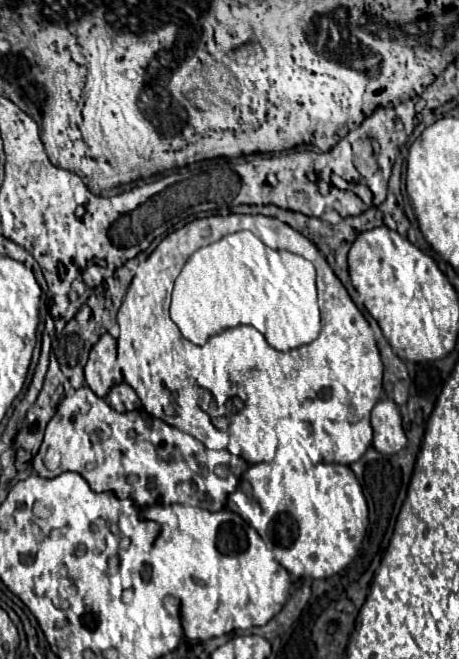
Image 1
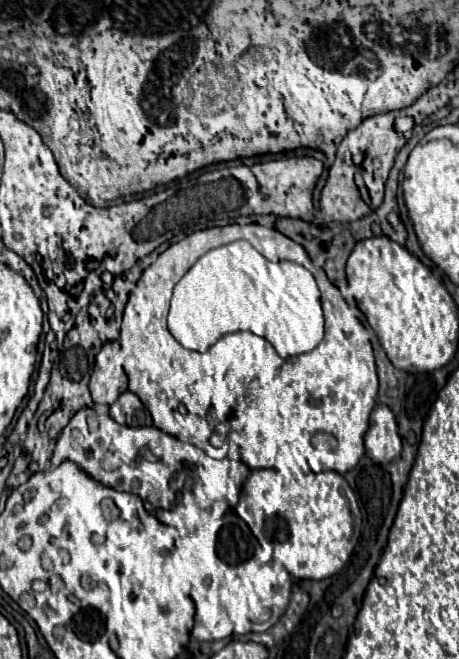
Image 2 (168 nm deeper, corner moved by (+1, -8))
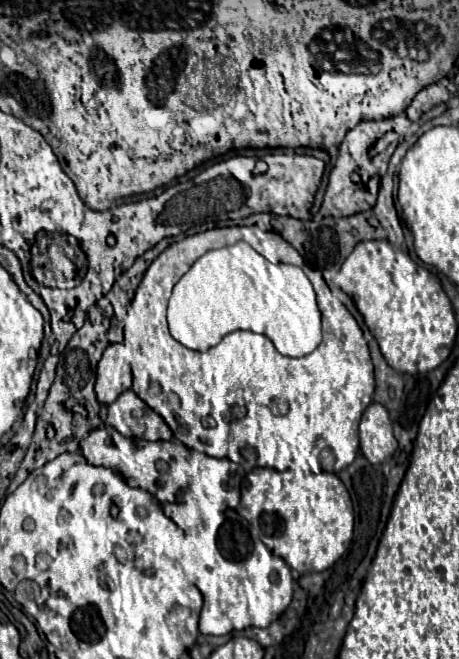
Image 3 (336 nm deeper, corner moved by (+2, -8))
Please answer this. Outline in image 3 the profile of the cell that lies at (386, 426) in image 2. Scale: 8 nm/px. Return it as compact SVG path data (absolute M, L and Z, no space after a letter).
M372 402L360 420L360 450L370 464L382 464L394 454L398 442L384 406Z

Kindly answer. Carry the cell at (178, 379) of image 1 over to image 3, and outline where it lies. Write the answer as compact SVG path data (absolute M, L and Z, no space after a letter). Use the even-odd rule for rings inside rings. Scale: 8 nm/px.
M230 226L230 228L206 230L206 232L188 236L180 242L174 242L150 264L150 268L146 270L146 274L136 290L132 304L128 308L128 318L124 320L124 344L132 348L132 356L134 356L132 390L152 410L156 410L166 420L166 424L174 432L174 440L182 442L190 450L198 450L198 452L204 452L214 458L224 458L224 454L228 450L228 458L232 462L238 462L238 464L244 462L248 468L253 468L252 470L254 468L272 468L276 450L278 450L278 436L280 436L292 448L296 448L300 454L304 454L304 458L308 460L310 466L318 466L324 472L340 472L342 468L352 464L352 460L356 458L356 452L358 452L358 422L360 422L360 416L366 410L366 406L372 402L372 394L374 394L372 360L370 360L368 344L366 344L362 330L356 324L354 316L330 292L322 274L318 270L312 270L310 266L306 266L302 256L282 236L278 236L278 250L276 250L278 260L286 262L286 264L294 264L304 270L304 274L308 276L308 280L314 286L314 292L318 298L318 308L322 312L324 340L312 354L308 354L304 358L282 356L274 348L274 344L268 336L256 334L256 332L242 332L242 330L230 332L228 336L222 338L222 342L218 346L214 346L202 354L202 352L188 350L186 346L180 346L180 342L176 342L168 332L166 306L168 306L168 298L172 294L174 284L182 278L182 274L186 274L190 270L190 266L192 266L192 262L196 262L196 258L204 256L208 250L230 246L240 240L248 242L256 252L268 254L268 252L264 252L264 248L268 246L268 238L256 236L252 226ZM248 388L254 388L256 394L248 394ZM228 406L232 406L230 408L232 414L230 414ZM228 418L232 418L232 426L230 426ZM268 418L272 418L272 420L268 420ZM228 434L230 434L230 446L228 446Z

